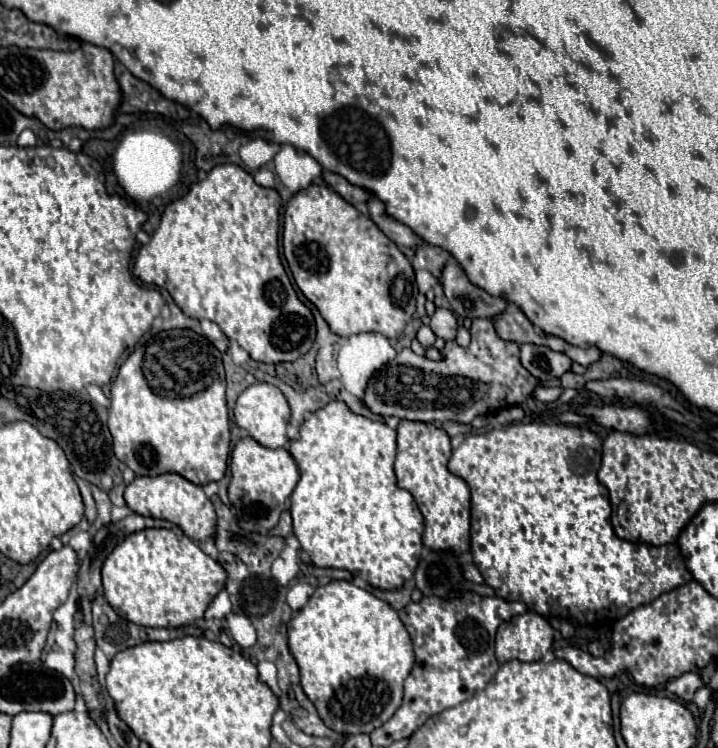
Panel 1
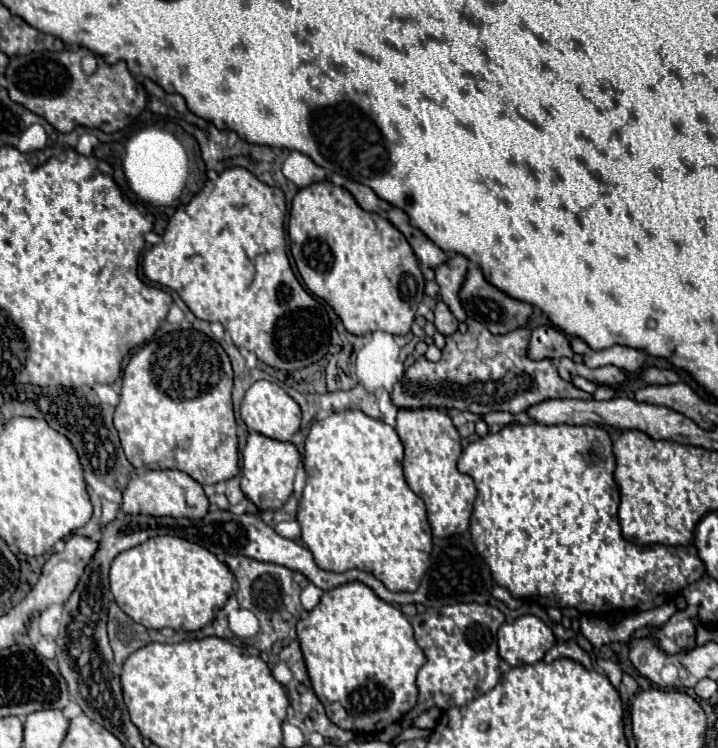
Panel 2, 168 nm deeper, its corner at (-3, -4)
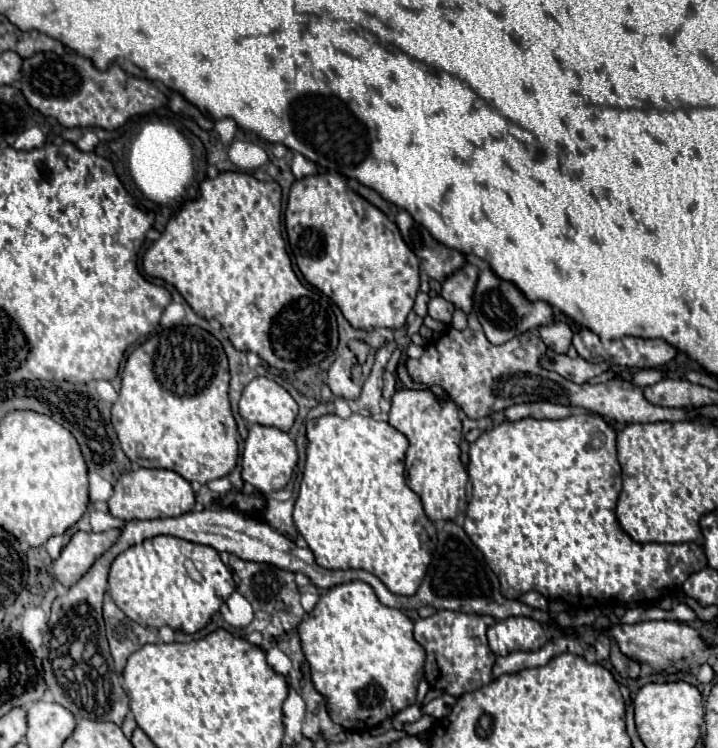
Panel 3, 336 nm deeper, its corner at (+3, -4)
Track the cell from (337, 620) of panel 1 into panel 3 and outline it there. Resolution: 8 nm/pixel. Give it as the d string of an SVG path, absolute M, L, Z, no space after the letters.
M350 581L324 591L316 607L306 613L298 625L298 635L304 657L310 665L312 683L316 691L326 697L330 719L346 731L370 731L416 701L418 679L422 679L424 649L412 637L412 621L400 609L382 605L368 583Z

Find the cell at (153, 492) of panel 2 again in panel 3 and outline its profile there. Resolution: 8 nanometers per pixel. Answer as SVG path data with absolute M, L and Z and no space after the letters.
M138 469L120 475L114 485L114 495L108 501L110 513L122 521L126 519L156 519L156 517L178 517L194 509L192 485L168 469Z

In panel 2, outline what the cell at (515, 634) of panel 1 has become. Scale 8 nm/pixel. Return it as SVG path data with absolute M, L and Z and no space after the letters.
M534 615L518 617L498 629L500 657L512 667L524 663L538 663L546 651L556 643L552 629Z

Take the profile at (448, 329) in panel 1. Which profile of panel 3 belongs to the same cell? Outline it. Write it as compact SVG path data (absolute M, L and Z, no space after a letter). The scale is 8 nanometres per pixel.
M432 297L428 303L428 315L436 321L442 321L446 325L452 323L452 313L454 313L454 305L448 303L444 297Z

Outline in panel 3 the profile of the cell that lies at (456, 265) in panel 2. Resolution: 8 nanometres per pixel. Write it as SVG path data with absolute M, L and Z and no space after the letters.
M466 263L452 275L448 275L442 281L442 291L440 295L450 301L456 309L470 313L472 311L472 293L474 293L474 283L478 279L478 267L472 263Z

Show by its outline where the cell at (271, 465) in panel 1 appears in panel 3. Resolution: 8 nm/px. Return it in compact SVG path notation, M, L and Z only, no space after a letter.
M264 425L250 427L248 437L244 441L244 453L242 453L242 479L244 479L244 483L250 483L260 493L280 491L290 481L296 461L298 461L296 445L288 437L288 433L278 431L276 427L264 427Z

